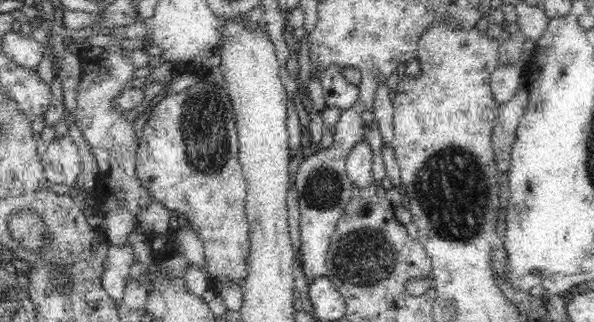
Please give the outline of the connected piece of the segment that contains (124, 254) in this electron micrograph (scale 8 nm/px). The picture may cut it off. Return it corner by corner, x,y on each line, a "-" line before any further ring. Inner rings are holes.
109,245
107,261
101,275
101,286
117,304
122,303
125,283
129,277
129,267
133,263
131,245

